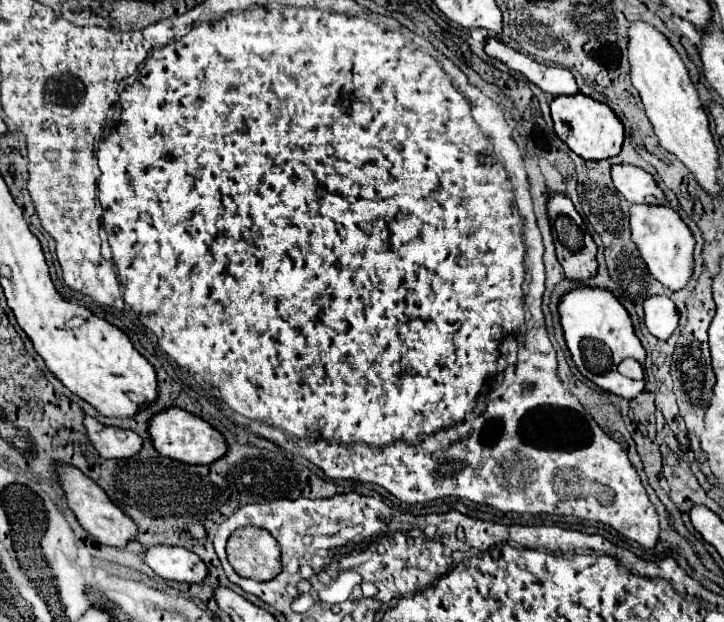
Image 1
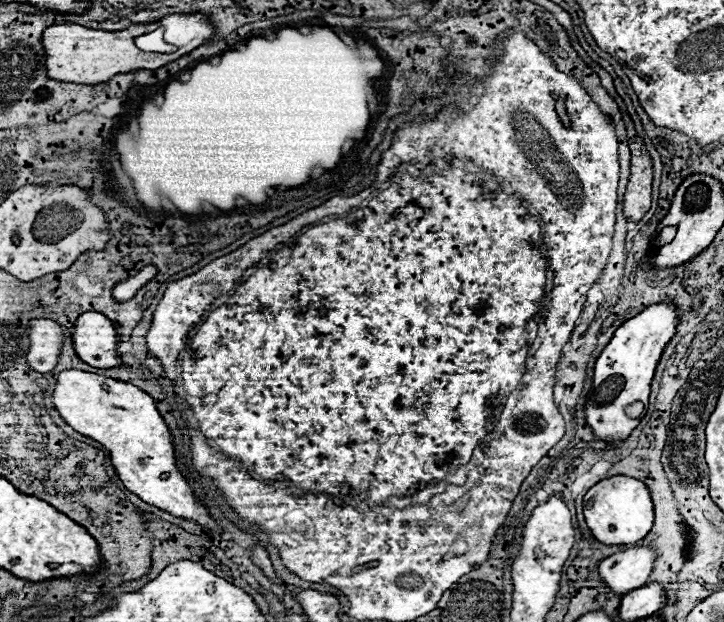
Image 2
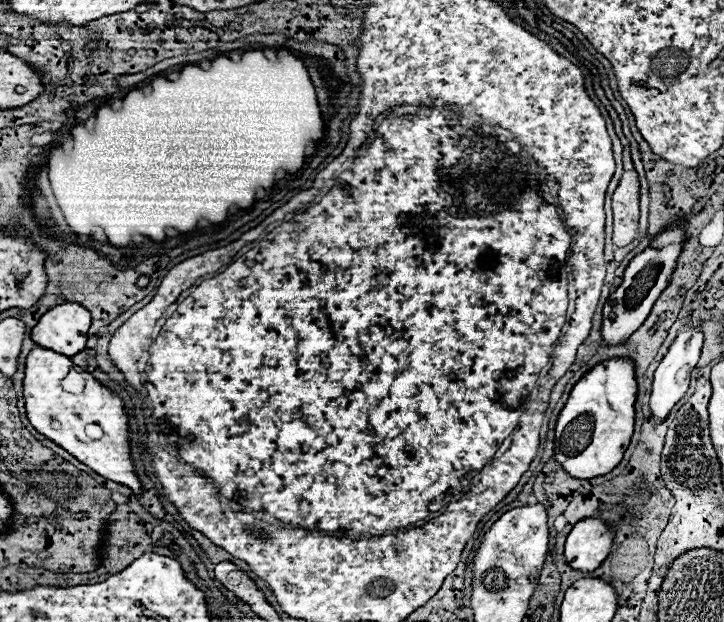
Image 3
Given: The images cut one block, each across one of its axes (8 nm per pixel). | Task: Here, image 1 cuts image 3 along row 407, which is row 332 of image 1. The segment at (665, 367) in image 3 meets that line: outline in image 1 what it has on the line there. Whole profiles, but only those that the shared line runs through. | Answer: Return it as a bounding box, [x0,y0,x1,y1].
[644,296,678,340]

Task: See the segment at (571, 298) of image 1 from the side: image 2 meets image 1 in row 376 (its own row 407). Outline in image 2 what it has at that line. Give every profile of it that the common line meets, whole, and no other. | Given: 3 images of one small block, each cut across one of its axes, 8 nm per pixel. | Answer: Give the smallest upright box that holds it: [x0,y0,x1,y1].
[586,302,678,442]

